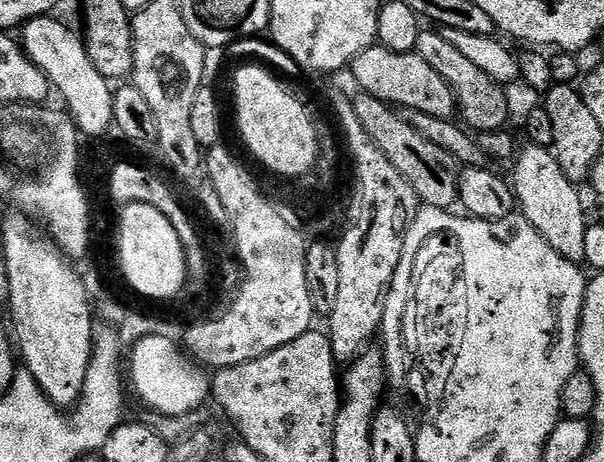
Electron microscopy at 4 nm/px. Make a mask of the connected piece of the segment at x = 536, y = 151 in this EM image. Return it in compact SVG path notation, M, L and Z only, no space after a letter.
M527 142L518 152L517 159L513 160L514 175L512 186L517 210L568 261L579 265L585 264L584 233L588 226L586 207L582 204L582 195L579 188L568 177L564 177L564 169L556 161L553 150Z

